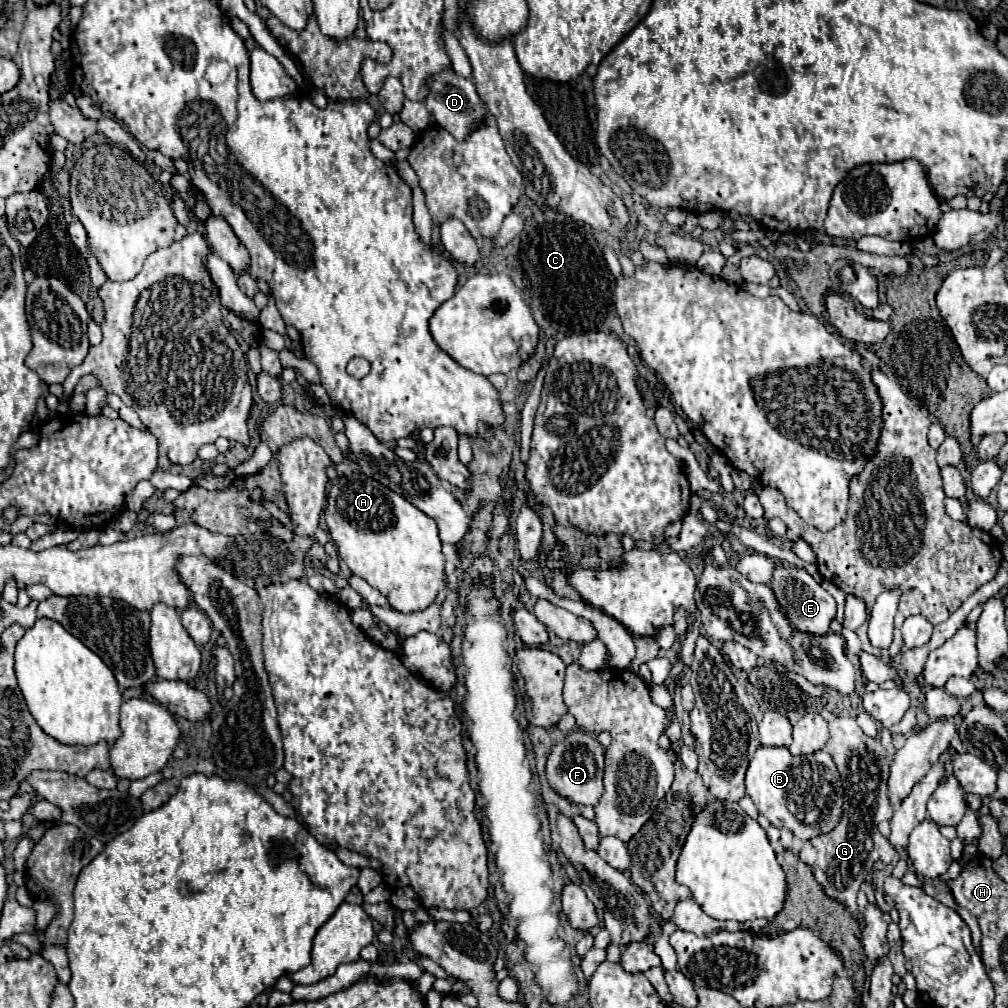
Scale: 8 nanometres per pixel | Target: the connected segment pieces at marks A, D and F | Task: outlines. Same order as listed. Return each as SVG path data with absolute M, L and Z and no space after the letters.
M352 472L348 476L340 476L332 482L328 492L328 506L324 510L326 524L330 528L330 536L338 546L338 556L348 564L352 574L364 578L372 588L380 590L390 602L390 606L402 614L424 610L436 594L440 592L440 584L444 586L444 554L438 538L436 522L426 516L422 510L412 506L400 494L390 488L378 484L378 480L370 476L362 476L362 472Z
M452 70L442 72L442 74L438 74L438 76L432 78L432 90L426 96L424 104L426 104L428 112L432 114L432 120L440 128L448 130L458 142L466 140L466 136L470 132L474 132L474 128L480 128L482 122L484 122L484 118L486 118L486 114L488 114L486 112L486 106L482 104L482 100L476 94L476 88L474 88L472 80L460 78Z
M572 730L566 734L566 738L558 744L552 746L546 762L546 778L550 788L568 798L572 804L584 804L584 806L596 806L604 786L602 786L602 776L604 776L604 746L596 740L594 734L586 730Z

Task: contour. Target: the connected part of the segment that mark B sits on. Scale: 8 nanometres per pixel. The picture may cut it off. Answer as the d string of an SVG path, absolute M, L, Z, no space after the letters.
M758 746L746 772L746 792L752 798L752 802L760 808L760 814L764 814L772 826L784 826L792 830L800 840L810 840L818 834L830 832L838 824L842 814L842 782L832 758L822 750L808 756L794 756L788 752L788 748Z

